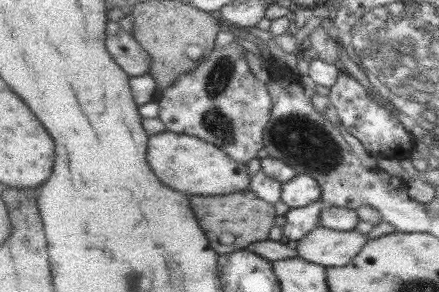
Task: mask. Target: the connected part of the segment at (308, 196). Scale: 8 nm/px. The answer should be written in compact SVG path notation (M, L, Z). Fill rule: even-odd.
M297 174L291 180L281 183L280 200L288 208L301 208L319 200L320 186L306 174Z

